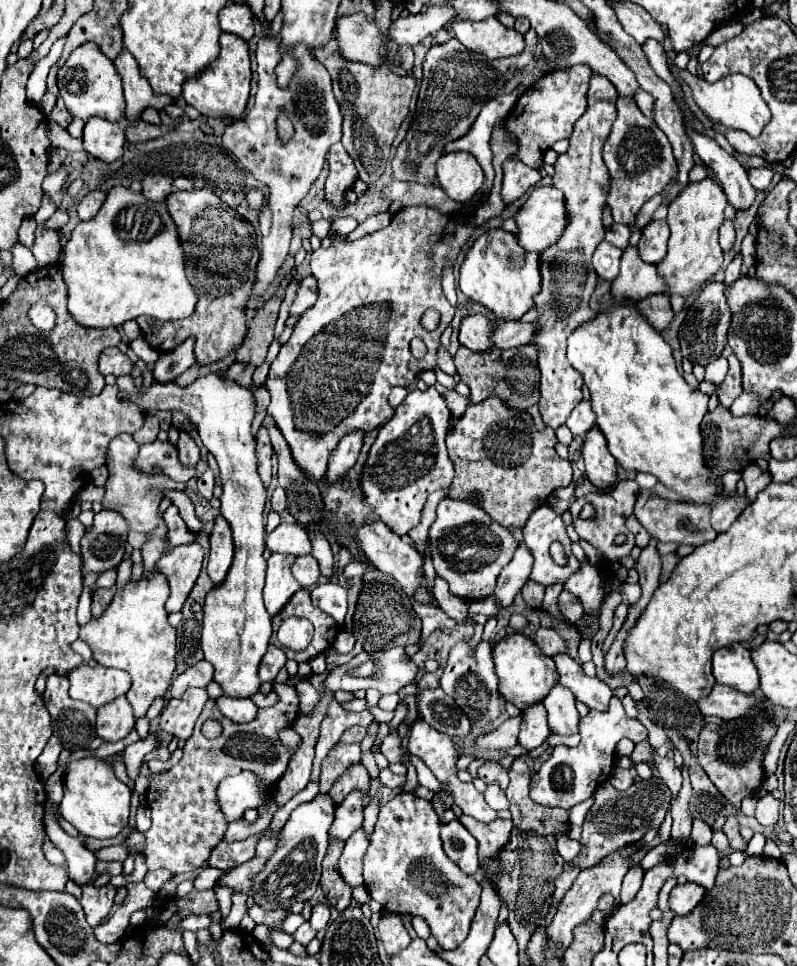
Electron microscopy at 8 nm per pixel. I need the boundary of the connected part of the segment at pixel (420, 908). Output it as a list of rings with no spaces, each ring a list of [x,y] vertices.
[[[404,791],[380,807],[378,823],[364,855],[364,885],[370,897],[386,911],[422,917],[442,949],[454,949],[464,941],[480,903],[478,881],[462,873],[442,849],[440,823],[432,803]]]

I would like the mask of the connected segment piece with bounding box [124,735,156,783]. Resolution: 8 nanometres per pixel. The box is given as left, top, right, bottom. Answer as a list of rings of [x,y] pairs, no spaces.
[[[148,735],[144,741],[136,741],[124,749],[124,763],[126,763],[128,777],[132,783],[136,781],[136,777],[140,773],[140,765],[144,761],[144,755],[150,753],[154,747],[156,747],[156,737]]]

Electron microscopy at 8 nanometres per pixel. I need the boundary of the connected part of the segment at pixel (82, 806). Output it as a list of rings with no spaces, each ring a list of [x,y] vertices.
[[[84,757],[68,765],[64,775],[64,799],[60,803],[60,813],[82,835],[94,839],[110,839],[128,827],[130,795],[130,787],[116,779],[114,769],[106,761],[98,757]]]

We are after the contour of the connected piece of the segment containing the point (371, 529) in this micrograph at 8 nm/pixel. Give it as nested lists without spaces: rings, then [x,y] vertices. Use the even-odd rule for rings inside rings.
[[[370,523],[368,527],[360,527],[360,529],[358,529],[358,537],[360,537],[360,541],[362,541],[362,549],[364,549],[364,553],[368,555],[370,563],[372,563],[378,571],[382,571],[382,573],[394,577],[394,579],[400,583],[400,587],[404,589],[404,593],[406,593],[408,597],[412,597],[418,587],[428,587],[428,579],[422,579],[422,577],[424,577],[424,571],[422,571],[422,557],[420,557],[420,553],[418,553],[412,545],[404,543],[404,541],[402,541],[396,533],[392,533],[384,523]]]

